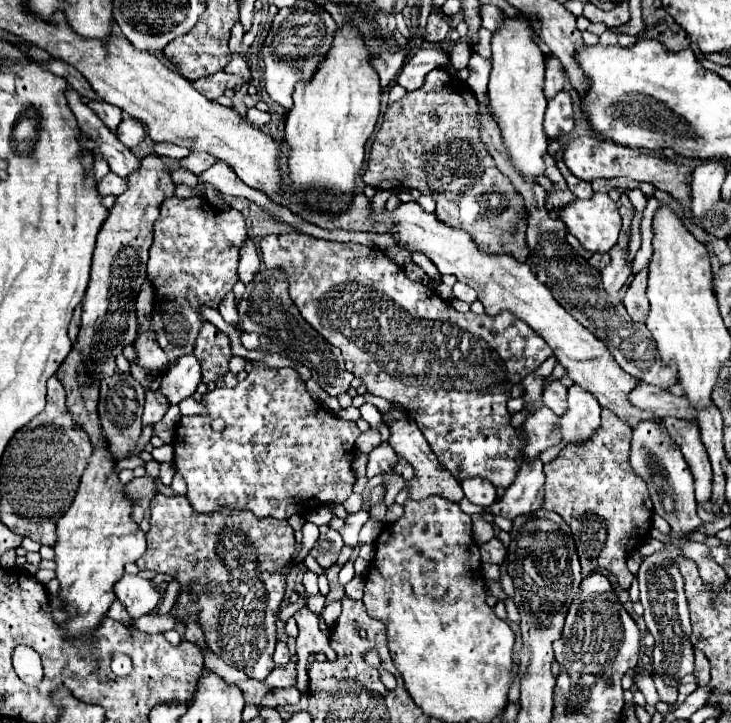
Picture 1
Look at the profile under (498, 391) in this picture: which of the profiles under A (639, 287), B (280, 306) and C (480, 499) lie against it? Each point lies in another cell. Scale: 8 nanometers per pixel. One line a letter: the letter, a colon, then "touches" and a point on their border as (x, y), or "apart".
A: apart
B: touches (309, 323)
C: touches (481, 478)

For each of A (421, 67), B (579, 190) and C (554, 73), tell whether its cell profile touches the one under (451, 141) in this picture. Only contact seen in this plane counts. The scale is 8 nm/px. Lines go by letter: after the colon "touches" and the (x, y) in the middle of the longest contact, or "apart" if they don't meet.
A: touches (425, 79)
B: apart
C: apart

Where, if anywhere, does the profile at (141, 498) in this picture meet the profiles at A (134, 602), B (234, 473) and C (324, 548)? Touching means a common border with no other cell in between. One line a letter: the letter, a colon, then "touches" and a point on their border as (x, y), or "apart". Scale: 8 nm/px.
A: apart
B: apart
C: apart

